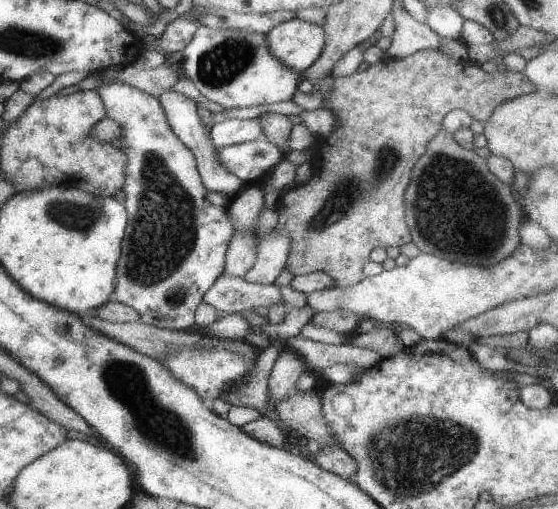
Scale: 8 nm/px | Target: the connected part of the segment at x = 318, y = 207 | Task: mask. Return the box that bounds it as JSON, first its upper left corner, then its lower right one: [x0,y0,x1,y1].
[274,49,536,289]

